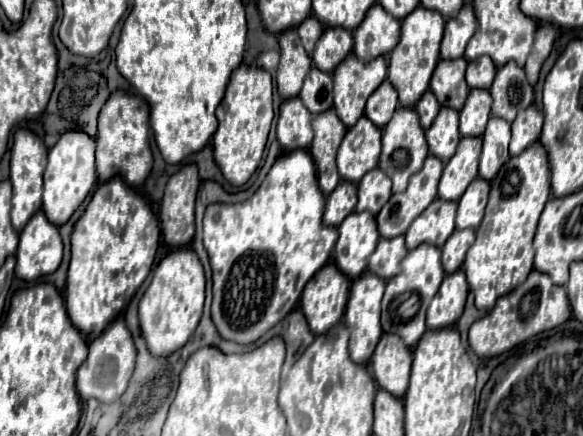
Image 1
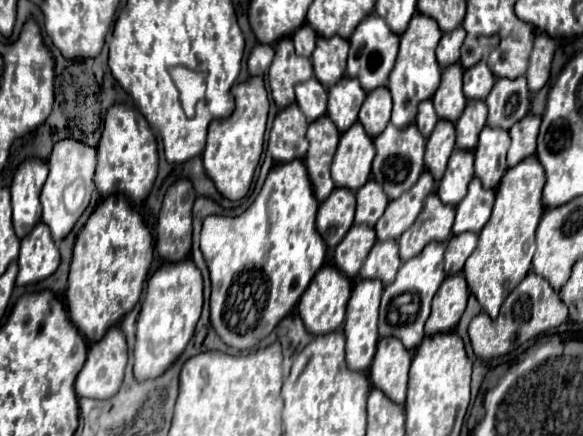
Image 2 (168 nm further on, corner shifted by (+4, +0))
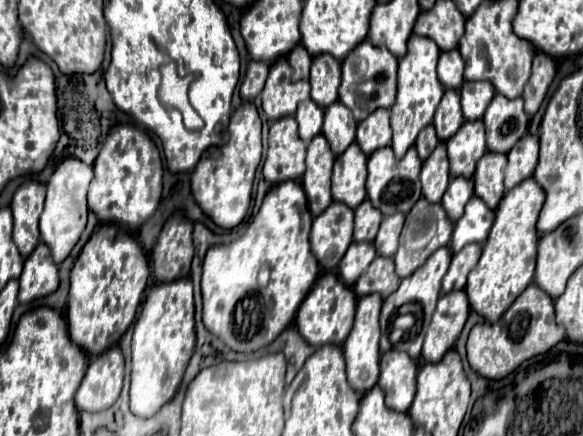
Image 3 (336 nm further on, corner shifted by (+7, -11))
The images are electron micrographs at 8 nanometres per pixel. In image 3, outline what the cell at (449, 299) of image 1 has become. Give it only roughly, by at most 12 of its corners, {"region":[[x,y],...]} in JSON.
{"region":[[465,290],[443,294],[423,344],[423,360],[449,352],[469,316]]}

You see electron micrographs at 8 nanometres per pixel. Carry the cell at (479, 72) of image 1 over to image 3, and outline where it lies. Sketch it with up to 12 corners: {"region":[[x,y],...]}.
{"region":[[487,80],[465,82],[461,104],[465,120],[479,120],[493,100]]}

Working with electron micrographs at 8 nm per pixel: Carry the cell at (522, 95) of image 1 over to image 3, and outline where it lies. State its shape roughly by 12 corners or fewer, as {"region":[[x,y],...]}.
{"region":[[495,94],[483,114],[487,150],[507,154],[527,134],[521,98]]}

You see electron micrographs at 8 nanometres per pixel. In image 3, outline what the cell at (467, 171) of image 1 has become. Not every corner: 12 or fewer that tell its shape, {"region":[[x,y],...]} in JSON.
{"region":[[453,178],[441,200],[449,220],[463,216],[473,182]]}

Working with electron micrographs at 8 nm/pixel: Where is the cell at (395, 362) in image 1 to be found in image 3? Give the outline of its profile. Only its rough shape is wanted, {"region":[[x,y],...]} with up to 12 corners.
{"region":[[401,350],[381,356],[385,402],[407,412],[417,390],[417,362]]}

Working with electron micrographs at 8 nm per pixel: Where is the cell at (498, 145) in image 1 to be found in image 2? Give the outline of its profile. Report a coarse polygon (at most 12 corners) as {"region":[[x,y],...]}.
{"region":[[484,127],[474,149],[474,171],[484,189],[496,189],[510,135]]}

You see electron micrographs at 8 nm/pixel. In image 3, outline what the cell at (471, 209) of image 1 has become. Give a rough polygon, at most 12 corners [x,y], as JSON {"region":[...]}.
{"region":[[473,196],[455,222],[451,250],[485,242],[495,212]]}

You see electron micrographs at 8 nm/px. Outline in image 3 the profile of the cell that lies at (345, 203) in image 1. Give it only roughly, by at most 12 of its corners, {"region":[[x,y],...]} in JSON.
{"region":[[331,202],[313,220],[311,252],[333,270],[353,242],[353,210]]}

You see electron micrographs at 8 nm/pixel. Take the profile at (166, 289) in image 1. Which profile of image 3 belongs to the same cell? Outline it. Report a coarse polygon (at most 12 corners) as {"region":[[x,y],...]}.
{"region":[[189,278],[155,286],[133,328],[131,412],[155,416],[195,352]]}

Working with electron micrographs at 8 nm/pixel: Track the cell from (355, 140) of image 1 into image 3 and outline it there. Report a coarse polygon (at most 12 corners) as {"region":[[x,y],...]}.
{"region":[[353,142],[333,166],[333,200],[365,200],[367,156]]}

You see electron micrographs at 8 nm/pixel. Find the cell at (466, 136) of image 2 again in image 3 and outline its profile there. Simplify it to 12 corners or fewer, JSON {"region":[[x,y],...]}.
{"region":[[481,119],[447,142],[451,178],[471,178],[487,152]]}

